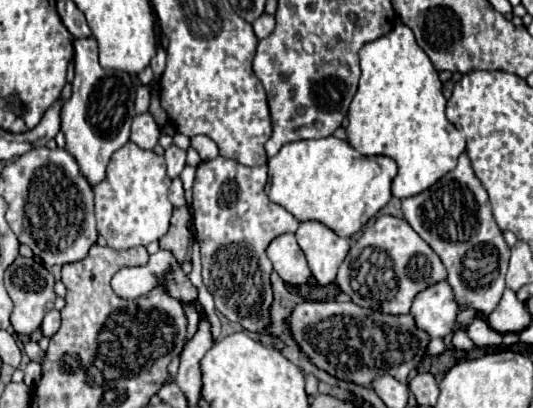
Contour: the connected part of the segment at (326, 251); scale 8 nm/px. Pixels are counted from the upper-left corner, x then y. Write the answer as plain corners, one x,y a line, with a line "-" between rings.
315,220
301,222
295,236
307,256
313,278
323,286
331,284
349,252
349,238
337,236
331,228

